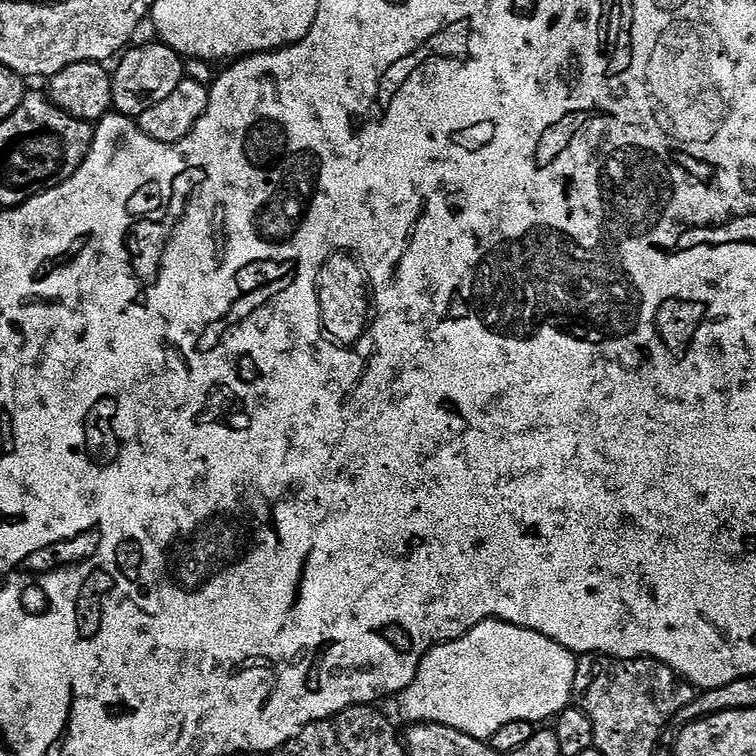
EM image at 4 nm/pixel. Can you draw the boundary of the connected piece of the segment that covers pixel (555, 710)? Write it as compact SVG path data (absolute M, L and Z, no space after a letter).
M483 620L478 626L471 628L465 636L459 636L457 640L447 640L445 644L436 644L427 654L420 659L420 665L416 671L414 682L402 693L399 693L400 708L408 722L418 724L445 724L454 730L462 730L462 734L470 734L474 738L485 742L491 741L494 730L506 726L506 722L522 722L530 720L533 722L548 722L559 716L561 712L573 703L572 687L576 677L577 657L569 648L562 647L558 642L538 634L534 630L526 630L522 626L508 624L504 620Z

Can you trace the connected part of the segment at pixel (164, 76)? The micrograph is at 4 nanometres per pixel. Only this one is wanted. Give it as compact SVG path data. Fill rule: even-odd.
M153 42L153 44L140 44L129 47L119 57L116 72L111 73L112 78L112 106L121 116L138 118L154 102L162 102L186 78L184 72L185 61L170 46Z

